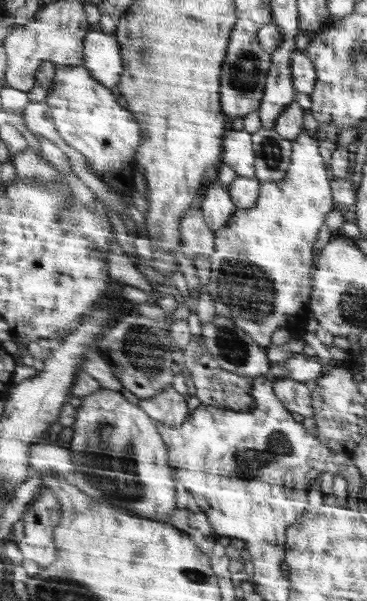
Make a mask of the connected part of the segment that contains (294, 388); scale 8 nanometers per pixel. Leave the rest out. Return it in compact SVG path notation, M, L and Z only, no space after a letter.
M277 378L274 386L278 398L293 413L303 415L306 419L314 417L311 390L305 386L304 382L291 378Z

